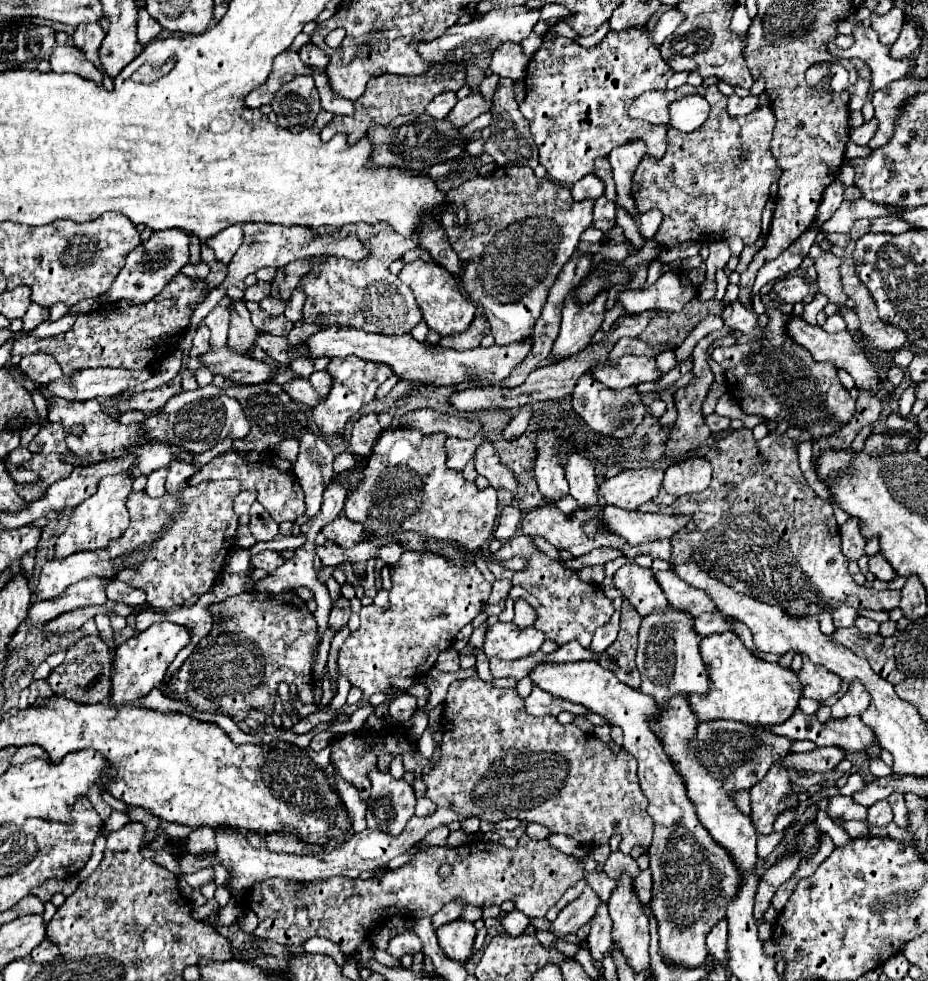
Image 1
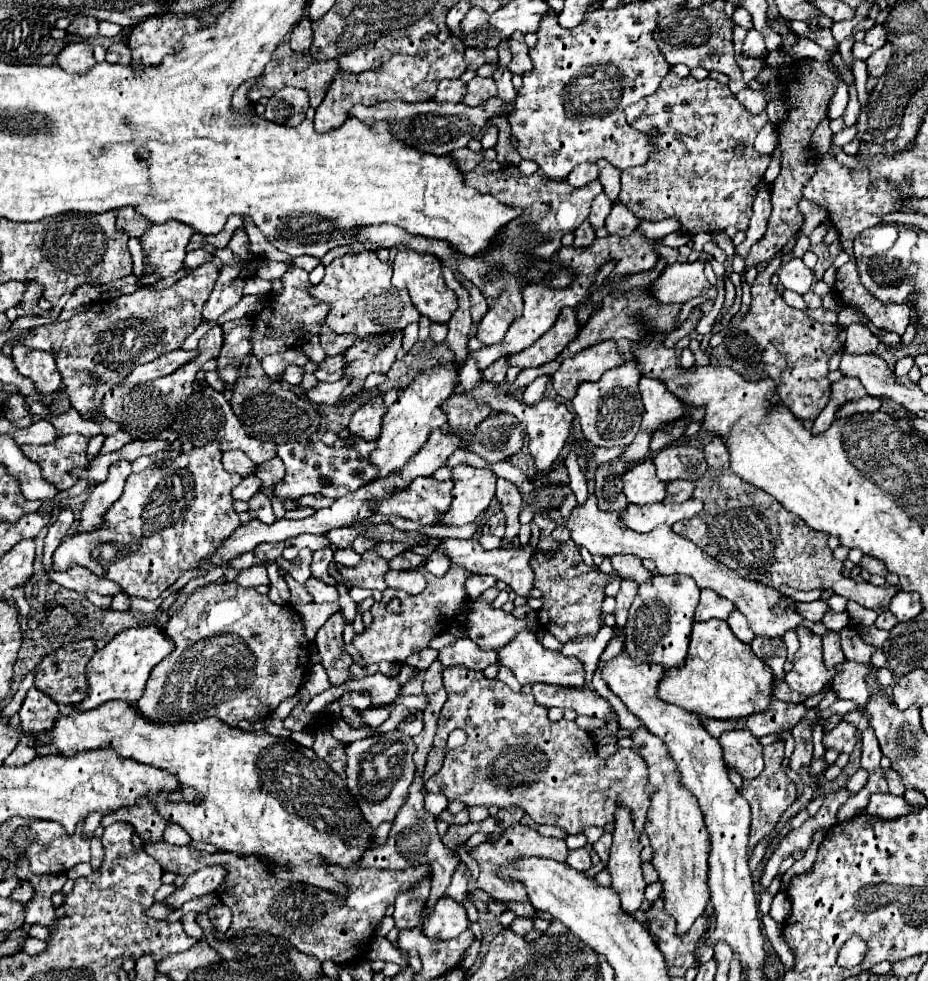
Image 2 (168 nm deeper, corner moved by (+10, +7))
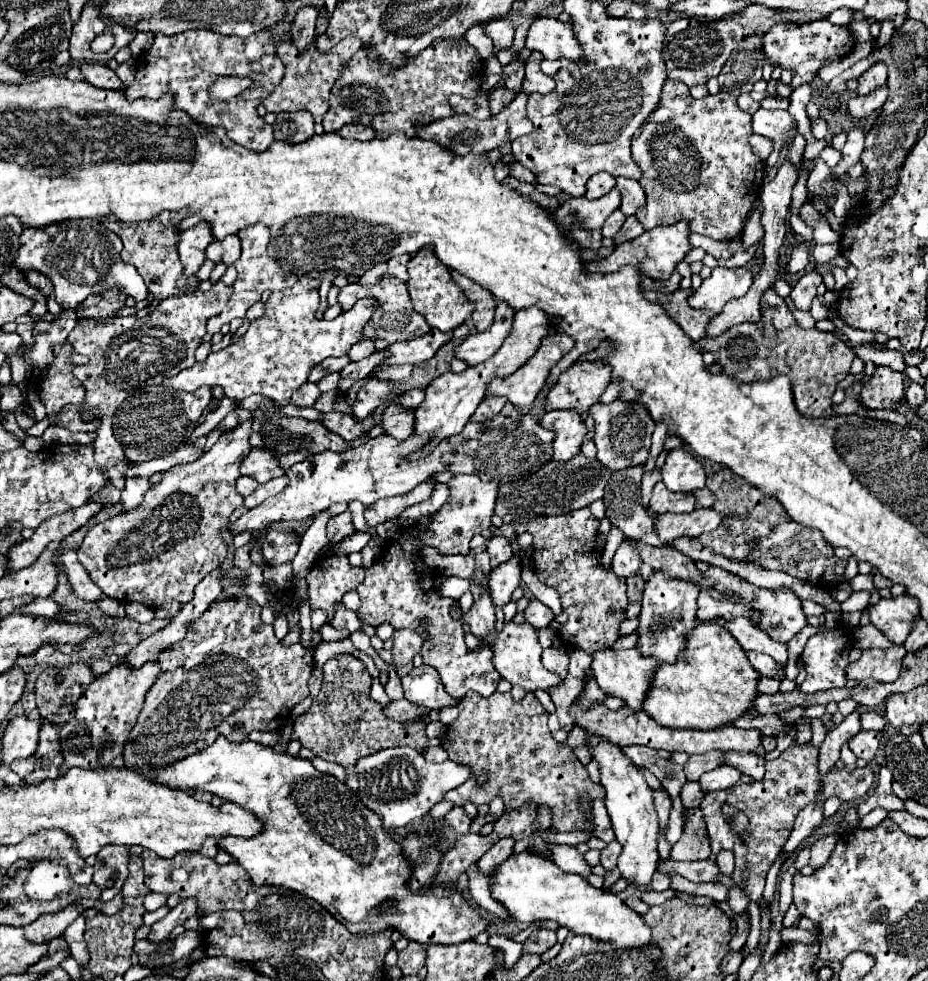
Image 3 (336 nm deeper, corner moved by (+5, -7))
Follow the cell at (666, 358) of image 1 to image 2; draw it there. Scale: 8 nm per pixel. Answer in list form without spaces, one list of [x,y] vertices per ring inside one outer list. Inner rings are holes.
[[[630,359],[624,367],[616,367],[602,375],[596,383],[584,383],[578,387],[576,397],[572,399],[572,407],[580,417],[584,437],[596,447],[626,447],[632,443],[636,433],[640,431],[642,421],[642,399],[640,399],[640,371],[636,363]]]

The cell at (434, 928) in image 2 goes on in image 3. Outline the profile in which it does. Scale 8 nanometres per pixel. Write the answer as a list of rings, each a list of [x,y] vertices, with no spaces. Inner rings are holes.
[[[219,737],[213,745],[201,749],[201,751],[197,751],[197,753],[193,753],[193,755],[187,755],[185,759],[175,761],[175,763],[171,763],[171,765],[165,765],[165,767],[133,767],[133,769],[135,769],[139,775],[143,775],[145,779],[151,779],[151,781],[157,781],[157,783],[165,783],[167,787],[183,789],[183,791],[207,791],[207,793],[211,793],[211,795],[221,797],[223,801],[237,803],[237,805],[243,807],[245,811],[253,813],[253,815],[261,821],[261,825],[263,825],[261,833],[257,833],[257,835],[253,835],[253,837],[247,837],[247,839],[245,839],[245,837],[219,837],[219,839],[217,839],[217,847],[223,849],[223,851],[227,851],[227,853],[249,873],[253,885],[257,885],[257,887],[261,887],[261,885],[285,887],[285,889],[297,891],[297,893],[301,893],[301,895],[307,895],[307,897],[315,899],[317,903],[321,903],[337,921],[345,923],[345,927],[347,927],[351,933],[377,933],[377,931],[381,931],[381,929],[385,929],[385,927],[391,927],[391,929],[399,929],[399,931],[403,933],[403,937],[407,937],[407,939],[411,939],[411,941],[419,941],[419,943],[423,943],[423,945],[457,945],[457,943],[463,943],[463,941],[473,939],[475,935],[479,935],[479,933],[487,927],[487,919],[485,919],[485,923],[483,923],[481,915],[479,915],[459,893],[455,893],[455,891],[451,891],[451,889],[441,889],[441,887],[437,887],[437,889],[421,889],[421,891],[417,891],[417,893],[415,893],[415,891],[409,891],[409,889],[405,887],[405,883],[409,881],[409,873],[407,873],[407,871],[409,871],[409,863],[405,863],[405,859],[401,859],[401,851],[397,851],[397,841],[393,839],[393,835],[389,835],[387,831],[383,831],[383,827],[381,827],[381,817],[379,817],[377,813],[369,811],[361,801],[357,801],[357,799],[353,801],[355,795],[353,795],[353,791],[351,791],[345,783],[337,781],[337,779],[331,777],[331,775],[325,775],[325,773],[317,771],[317,769],[311,765],[311,761],[307,761],[307,759],[293,757],[293,755],[281,753],[281,751],[277,751],[277,749],[273,749],[273,747],[265,747],[265,745],[253,743],[253,741],[229,743],[225,737]],[[385,899],[391,899],[391,901],[393,901],[391,907],[387,907],[387,909],[381,907],[381,903],[385,903]]]

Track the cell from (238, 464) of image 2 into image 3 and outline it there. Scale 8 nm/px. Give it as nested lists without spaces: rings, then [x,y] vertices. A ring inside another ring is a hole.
[[[241,475],[241,477],[237,479],[237,491],[239,491],[241,495],[245,495],[245,497],[247,497],[255,487],[257,487],[257,483],[255,483],[253,477],[245,477],[245,475]]]

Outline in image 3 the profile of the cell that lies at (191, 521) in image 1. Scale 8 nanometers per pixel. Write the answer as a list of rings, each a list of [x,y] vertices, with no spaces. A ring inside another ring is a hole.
[[[251,419],[243,425],[237,425],[229,437],[219,439],[197,461],[175,465],[165,471],[163,479],[157,485],[151,485],[151,489],[145,493],[145,499],[139,507],[109,517],[107,521],[97,523],[89,529],[85,541],[77,551],[77,557],[93,583],[99,585],[107,597],[123,603],[137,601],[151,609],[157,609],[167,601],[187,603],[193,597],[195,585],[225,561],[227,543],[223,541],[221,533],[223,527],[227,527],[229,515],[243,505],[243,495],[237,493],[235,479],[239,477],[241,459],[245,459],[245,455],[251,451],[249,433]]]

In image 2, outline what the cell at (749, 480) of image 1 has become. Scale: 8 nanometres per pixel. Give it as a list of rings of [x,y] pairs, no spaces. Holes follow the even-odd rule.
[[[714,437],[704,447],[704,459],[708,463],[706,473],[696,481],[694,495],[704,501],[704,509],[692,517],[676,523],[672,529],[682,537],[696,543],[708,555],[716,557],[728,569],[740,577],[780,587],[790,585],[800,591],[812,589],[832,589],[836,595],[842,595],[850,601],[860,603],[866,609],[876,613],[888,611],[888,605],[898,593],[894,585],[866,585],[858,587],[856,581],[842,575],[842,561],[834,559],[832,549],[828,547],[828,535],[814,531],[804,525],[800,517],[786,511],[772,495],[756,489],[754,485],[742,481],[728,465],[728,449],[720,437]]]

